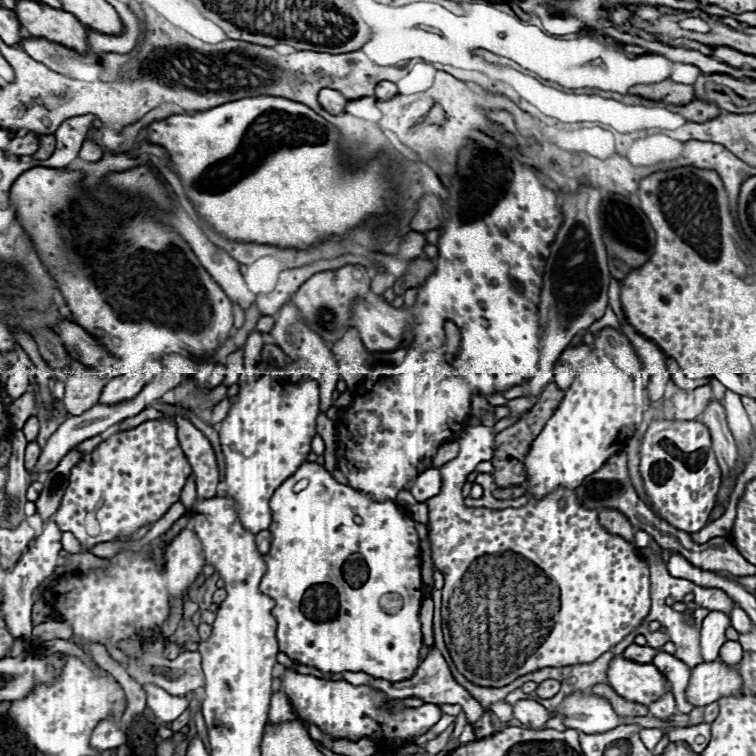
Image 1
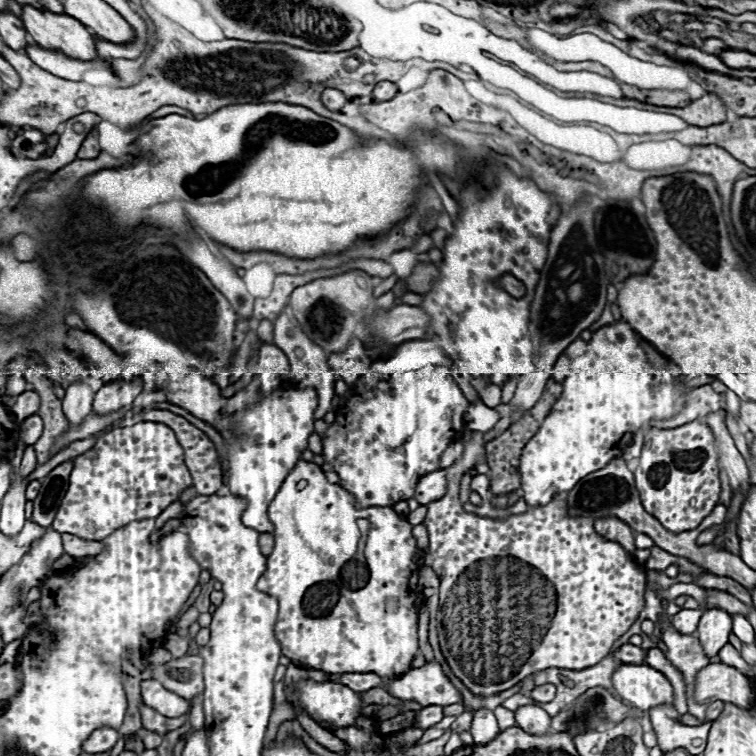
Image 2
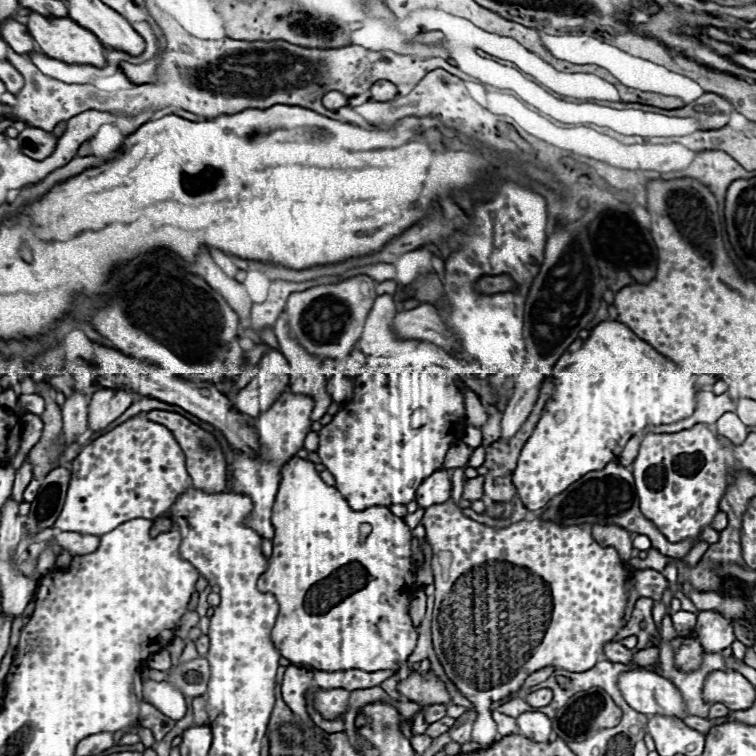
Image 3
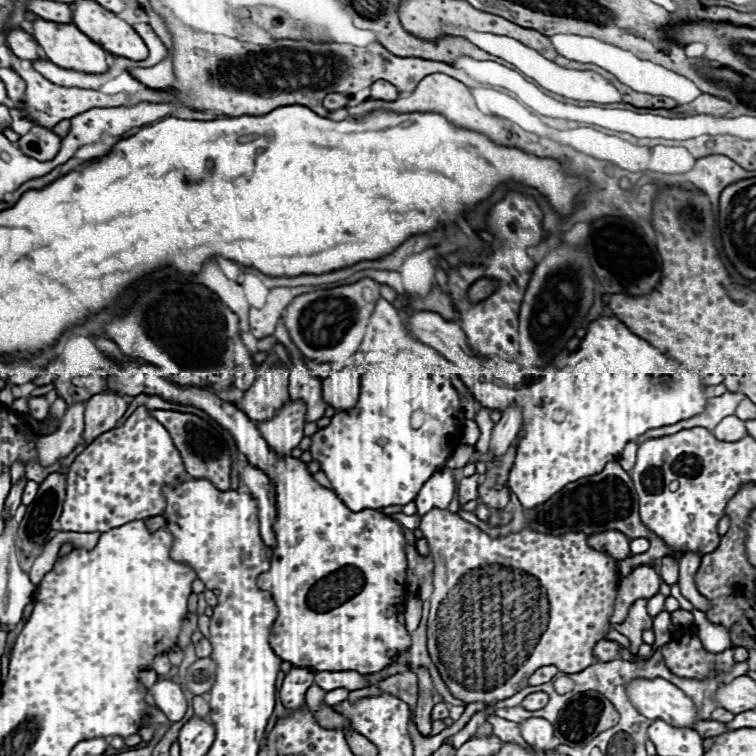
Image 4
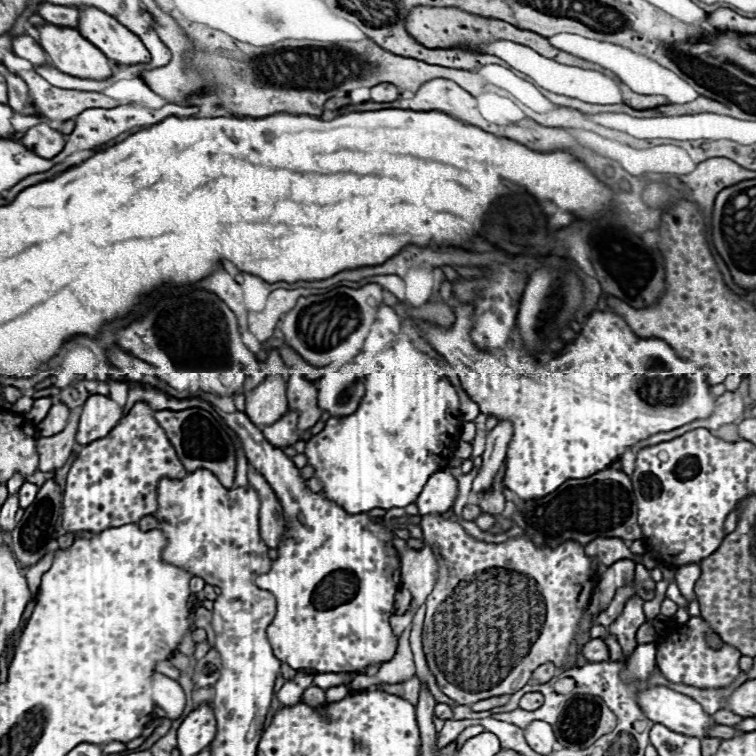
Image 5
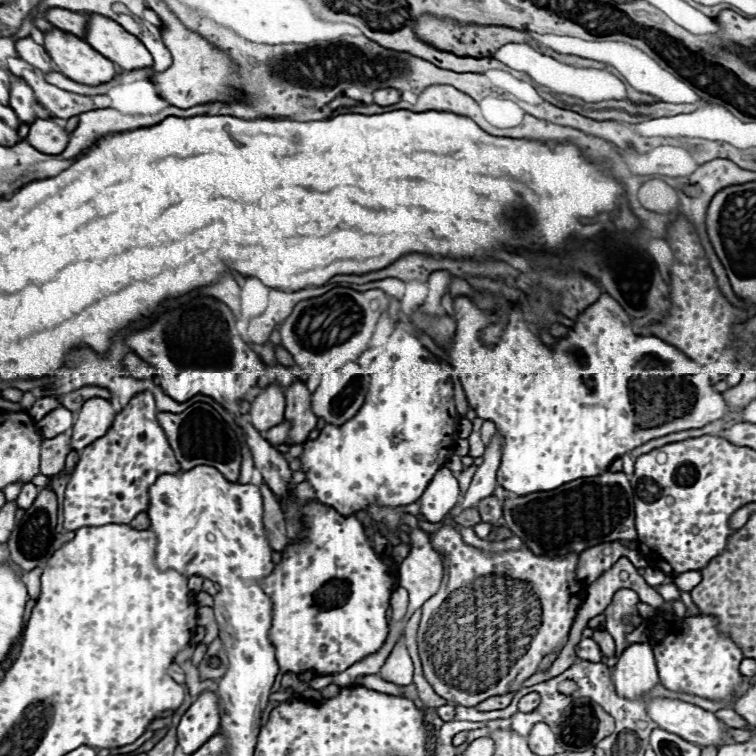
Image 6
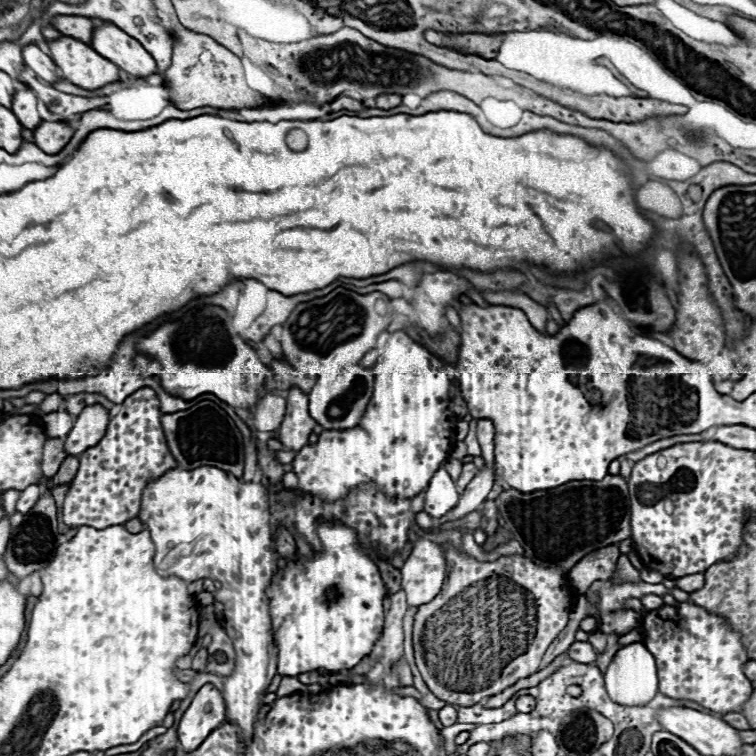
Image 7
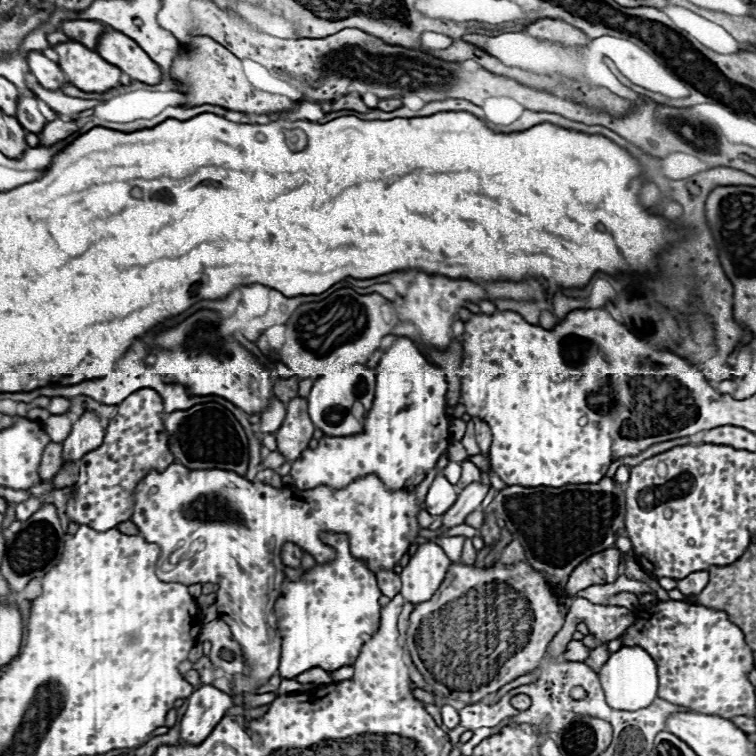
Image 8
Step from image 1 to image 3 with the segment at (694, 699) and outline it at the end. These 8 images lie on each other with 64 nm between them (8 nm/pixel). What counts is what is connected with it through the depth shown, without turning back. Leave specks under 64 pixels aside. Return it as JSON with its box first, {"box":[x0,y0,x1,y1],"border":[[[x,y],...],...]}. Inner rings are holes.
{"box":[702,670,754,710],"border":[[[714,670],[706,676],[702,688],[704,702],[724,702],[730,710],[748,710],[754,704],[754,686],[734,670]]]}

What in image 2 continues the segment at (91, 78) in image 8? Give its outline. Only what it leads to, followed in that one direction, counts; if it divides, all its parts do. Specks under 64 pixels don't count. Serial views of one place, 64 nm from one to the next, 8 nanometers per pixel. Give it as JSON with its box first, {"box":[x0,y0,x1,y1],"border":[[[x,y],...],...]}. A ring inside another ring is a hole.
{"box":[20,4,96,60],"border":[[[24,4],[20,20],[36,44],[48,50],[60,50],[76,60],[96,58],[94,34],[90,34],[86,26],[72,16],[54,14],[50,10],[38,10],[30,4]]]}

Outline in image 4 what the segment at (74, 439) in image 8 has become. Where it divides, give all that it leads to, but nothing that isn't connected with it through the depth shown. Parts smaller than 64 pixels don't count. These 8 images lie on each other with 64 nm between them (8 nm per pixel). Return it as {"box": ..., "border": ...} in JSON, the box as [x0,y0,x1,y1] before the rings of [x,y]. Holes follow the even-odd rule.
{"box":[84,394,128,442],"border":[[[94,394],[86,402],[84,414],[84,440],[92,442],[96,436],[112,430],[124,416],[128,402],[116,394]]]}

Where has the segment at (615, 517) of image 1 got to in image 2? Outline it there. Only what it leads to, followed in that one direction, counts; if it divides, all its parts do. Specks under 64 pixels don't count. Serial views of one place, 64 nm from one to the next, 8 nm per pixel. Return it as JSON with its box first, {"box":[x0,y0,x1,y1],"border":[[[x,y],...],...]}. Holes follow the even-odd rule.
{"box":[594,516,636,554],"border":[[[610,516],[610,518],[598,518],[594,522],[594,528],[596,528],[598,534],[606,536],[606,540],[620,542],[630,554],[636,550],[636,546],[634,546],[634,532],[632,532],[632,528],[626,522],[618,520],[614,516]]]}

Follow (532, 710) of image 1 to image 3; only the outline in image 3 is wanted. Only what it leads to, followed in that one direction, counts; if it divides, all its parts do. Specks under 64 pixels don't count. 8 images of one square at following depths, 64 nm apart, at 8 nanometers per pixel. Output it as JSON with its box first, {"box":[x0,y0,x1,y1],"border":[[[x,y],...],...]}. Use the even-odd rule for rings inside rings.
{"box":[518,712,552,740],"border":[[[522,712],[518,718],[518,728],[524,736],[530,736],[530,740],[548,740],[550,734],[552,734],[552,722],[546,714],[542,712]]]}

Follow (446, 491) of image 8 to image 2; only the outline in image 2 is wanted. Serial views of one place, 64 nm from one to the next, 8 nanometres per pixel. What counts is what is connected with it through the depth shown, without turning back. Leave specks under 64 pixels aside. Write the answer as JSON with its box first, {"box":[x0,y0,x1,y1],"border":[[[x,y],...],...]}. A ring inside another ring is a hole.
{"box":[414,470,446,504],"border":[[[442,470],[428,472],[418,480],[414,498],[420,504],[430,504],[430,500],[440,500],[446,494],[446,474]]]}

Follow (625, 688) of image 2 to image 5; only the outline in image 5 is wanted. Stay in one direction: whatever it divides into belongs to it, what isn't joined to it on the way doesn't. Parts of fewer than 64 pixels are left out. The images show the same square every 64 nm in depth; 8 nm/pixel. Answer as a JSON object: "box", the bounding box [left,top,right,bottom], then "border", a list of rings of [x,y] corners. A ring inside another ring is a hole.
{"box":[636,686,714,738],"border":[[[646,686],[636,692],[636,702],[652,722],[688,736],[706,738],[706,728],[714,724],[698,702],[668,686]]]}

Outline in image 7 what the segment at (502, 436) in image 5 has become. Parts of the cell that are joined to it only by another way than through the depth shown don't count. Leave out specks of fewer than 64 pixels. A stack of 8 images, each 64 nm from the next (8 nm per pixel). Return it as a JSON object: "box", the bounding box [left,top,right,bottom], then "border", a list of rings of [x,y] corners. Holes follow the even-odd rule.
{"box":[452,466,494,520],"border":[[[482,466],[474,476],[474,480],[466,486],[464,494],[460,496],[460,502],[452,508],[452,520],[478,510],[482,502],[488,498],[488,494],[492,492],[492,486],[494,486],[494,468]]]}

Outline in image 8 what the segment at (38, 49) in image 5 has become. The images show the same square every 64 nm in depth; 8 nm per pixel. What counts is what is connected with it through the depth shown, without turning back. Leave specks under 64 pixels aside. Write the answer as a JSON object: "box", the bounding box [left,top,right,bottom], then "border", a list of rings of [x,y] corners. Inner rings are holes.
{"box":[26,52,66,90],"border":[[[28,52],[26,54],[26,60],[28,60],[28,66],[30,66],[30,72],[38,78],[38,82],[44,86],[44,88],[50,88],[50,90],[60,90],[62,84],[66,84],[66,76],[64,72],[58,68],[56,62],[48,60],[42,52]]]}

